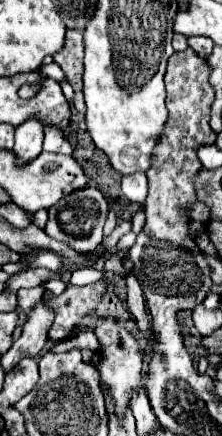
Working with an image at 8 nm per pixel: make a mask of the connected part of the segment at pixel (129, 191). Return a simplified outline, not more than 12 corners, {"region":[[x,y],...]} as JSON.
{"region":[[145,173],[125,175],[123,195],[143,203],[147,197]]}

